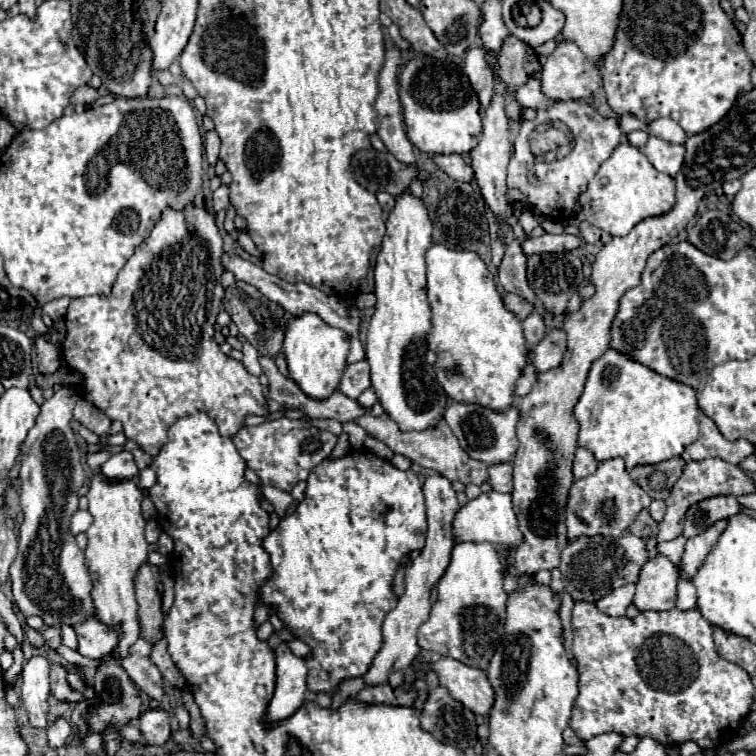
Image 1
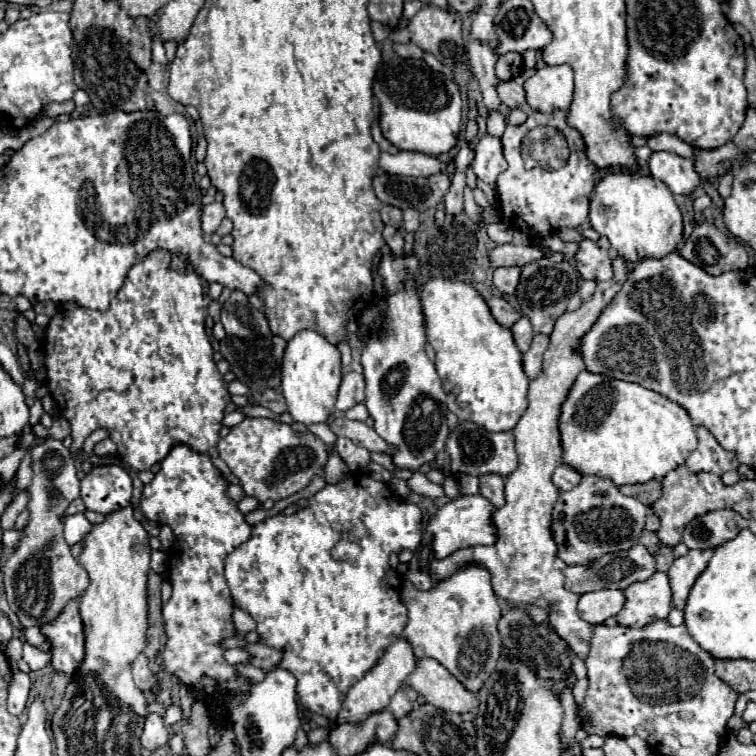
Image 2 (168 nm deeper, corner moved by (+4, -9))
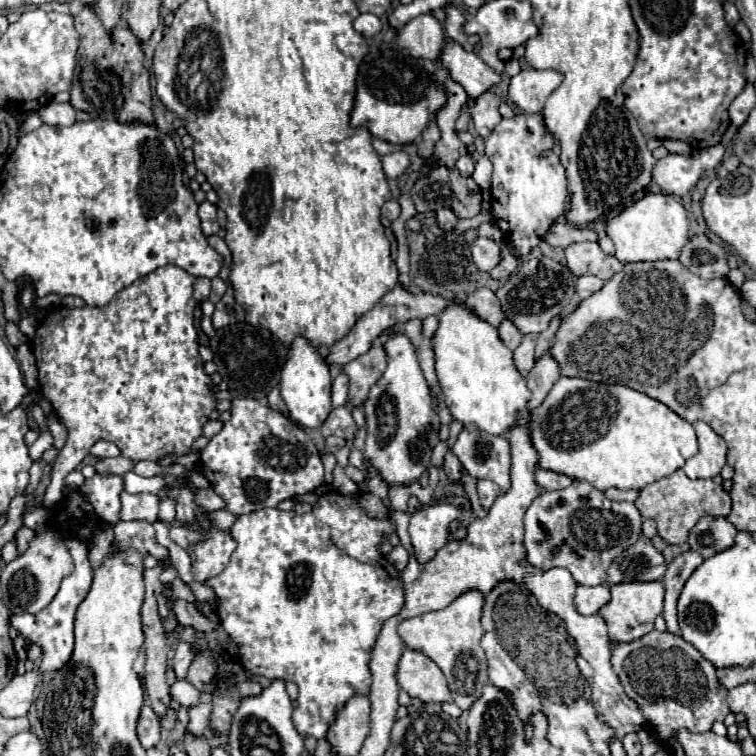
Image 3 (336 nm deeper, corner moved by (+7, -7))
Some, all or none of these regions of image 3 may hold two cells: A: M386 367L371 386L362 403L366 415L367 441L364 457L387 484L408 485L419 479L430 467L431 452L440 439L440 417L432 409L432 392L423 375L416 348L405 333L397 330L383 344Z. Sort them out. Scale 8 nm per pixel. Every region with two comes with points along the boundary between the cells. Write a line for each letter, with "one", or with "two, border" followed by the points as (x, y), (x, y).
A: one

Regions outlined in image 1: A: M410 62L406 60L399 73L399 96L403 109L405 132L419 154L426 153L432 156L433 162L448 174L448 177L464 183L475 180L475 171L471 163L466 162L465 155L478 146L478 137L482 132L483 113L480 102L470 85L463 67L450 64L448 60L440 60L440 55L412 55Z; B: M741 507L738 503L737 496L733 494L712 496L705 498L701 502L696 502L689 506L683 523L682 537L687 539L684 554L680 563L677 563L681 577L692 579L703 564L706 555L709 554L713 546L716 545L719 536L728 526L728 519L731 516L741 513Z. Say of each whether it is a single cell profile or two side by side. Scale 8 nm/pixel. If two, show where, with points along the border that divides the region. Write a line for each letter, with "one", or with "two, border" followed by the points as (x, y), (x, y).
A: two, border (464, 155), (458, 153), (438, 153), (432, 156)
B: two, border (727, 519), (720, 519), (687, 539)

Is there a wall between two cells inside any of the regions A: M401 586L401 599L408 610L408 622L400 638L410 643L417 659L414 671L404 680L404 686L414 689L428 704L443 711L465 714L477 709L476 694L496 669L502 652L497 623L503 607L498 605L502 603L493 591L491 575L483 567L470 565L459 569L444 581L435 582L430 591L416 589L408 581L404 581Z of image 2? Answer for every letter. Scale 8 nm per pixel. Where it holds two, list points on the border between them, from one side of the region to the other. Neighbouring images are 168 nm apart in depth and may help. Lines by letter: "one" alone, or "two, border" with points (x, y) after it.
A: two, border (417, 660), (426, 656), (435, 658), (475, 694)

